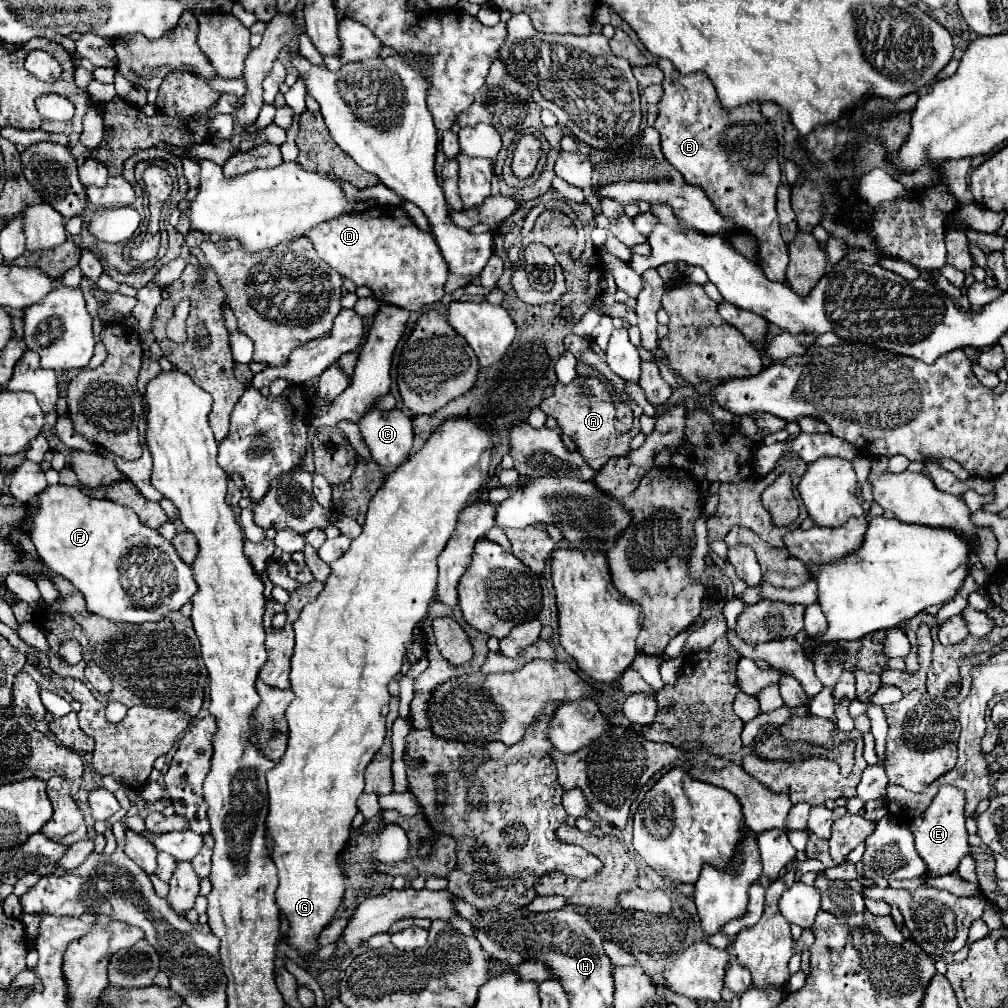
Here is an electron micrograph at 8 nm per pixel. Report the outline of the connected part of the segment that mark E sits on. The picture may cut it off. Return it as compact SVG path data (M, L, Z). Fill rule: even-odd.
M944 785L944 787L940 787L932 805L908 825L908 829L912 831L914 841L916 841L916 851L924 859L928 873L932 873L934 877L952 875L958 869L960 859L964 855L968 855L970 845L968 845L968 831L964 827L964 821L966 821L964 793L956 787Z

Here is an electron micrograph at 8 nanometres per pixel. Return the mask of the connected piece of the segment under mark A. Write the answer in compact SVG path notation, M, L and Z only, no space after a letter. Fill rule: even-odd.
M576 377L572 379L572 383L568 385L562 385L562 383L556 383L554 387L554 395L550 399L544 399L540 409L550 415L550 417L556 417L558 421L558 427L564 435L572 437L576 443L578 443L578 449L580 449L580 455L588 461L588 465L592 469L600 469L608 459L612 457L618 457L618 455L626 455L630 451L630 439L634 437L634 433L626 433L626 435L620 435L616 429L614 429L614 413L616 413L616 407L614 407L614 399L612 399L612 393L608 389L608 383L598 379L598 377ZM586 385L594 397L582 397L580 395L580 387Z

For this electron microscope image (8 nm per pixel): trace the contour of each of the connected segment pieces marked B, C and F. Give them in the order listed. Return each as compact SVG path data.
M660 59L658 67L664 73L662 89L664 97L658 103L658 119L656 131L660 133L662 151L686 179L686 183L694 183L704 189L716 211L722 217L732 221L732 233L748 233L758 241L758 265L762 273L770 281L784 283L786 279L786 265L788 265L788 251L786 243L780 237L778 215L776 215L776 189L780 185L780 163L778 163L778 143L774 129L770 127L768 119L760 113L760 101L744 103L736 109L724 109L714 83L704 73L690 73L680 75L670 61Z
M372 407L358 419L356 425L360 429L362 441L370 449L372 459L386 473L392 473L398 465L404 463L414 443L410 415L400 409L380 411Z
M64 485L46 487L46 491L36 497L34 503L38 507L28 509L28 515L34 521L30 537L42 563L54 573L68 579L84 595L86 609L90 613L102 615L116 623L160 621L164 619L164 615L178 611L198 591L190 565L186 565L176 555L168 539L158 535L156 529L142 525L132 509L108 499L92 499L84 495L78 487Z

